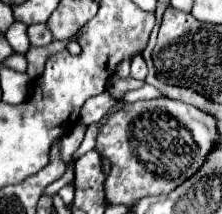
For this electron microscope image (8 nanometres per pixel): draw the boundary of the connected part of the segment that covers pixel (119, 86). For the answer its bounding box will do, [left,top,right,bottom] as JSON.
[108,75,144,101]

